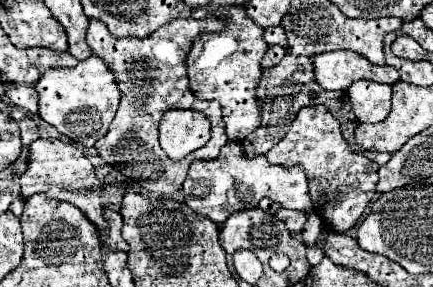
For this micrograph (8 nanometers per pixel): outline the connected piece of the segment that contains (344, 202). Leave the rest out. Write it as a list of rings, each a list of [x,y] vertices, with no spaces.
[[[325,105],[303,107],[289,133],[267,153],[267,159],[271,163],[281,163],[283,167],[301,165],[305,169],[315,213],[319,213],[325,224],[332,225],[336,232],[344,233],[355,226],[375,195],[379,165],[347,145],[341,135],[339,121]]]

